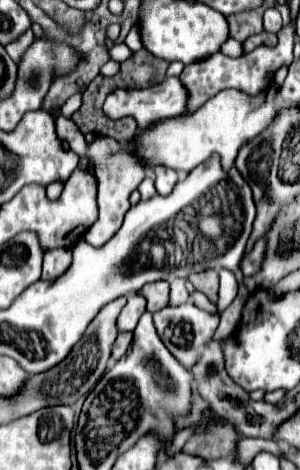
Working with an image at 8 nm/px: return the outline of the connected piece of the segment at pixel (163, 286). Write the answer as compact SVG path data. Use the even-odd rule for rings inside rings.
M167 281L147 283L145 287L141 287L139 295L143 295L147 299L147 311L155 313L155 311L167 307L167 301L169 301L169 283Z

